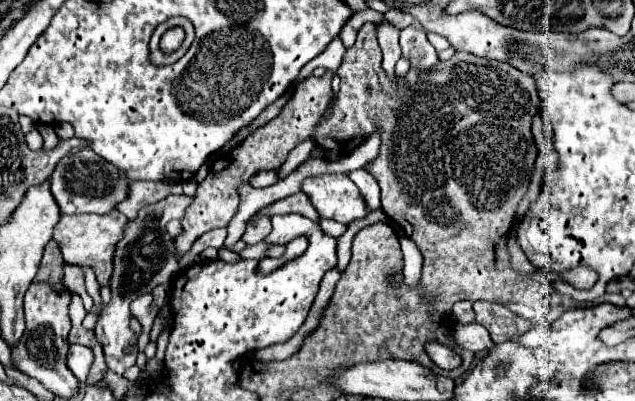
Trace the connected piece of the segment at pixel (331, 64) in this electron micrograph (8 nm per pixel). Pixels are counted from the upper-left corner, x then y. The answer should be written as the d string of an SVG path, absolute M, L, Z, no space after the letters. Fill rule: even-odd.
M336 38L322 54L318 54L314 60L310 60L298 74L298 80L304 80L306 76L312 74L314 68L326 68L326 70L336 70L342 61L342 54L344 54L344 44L340 42L340 38Z

